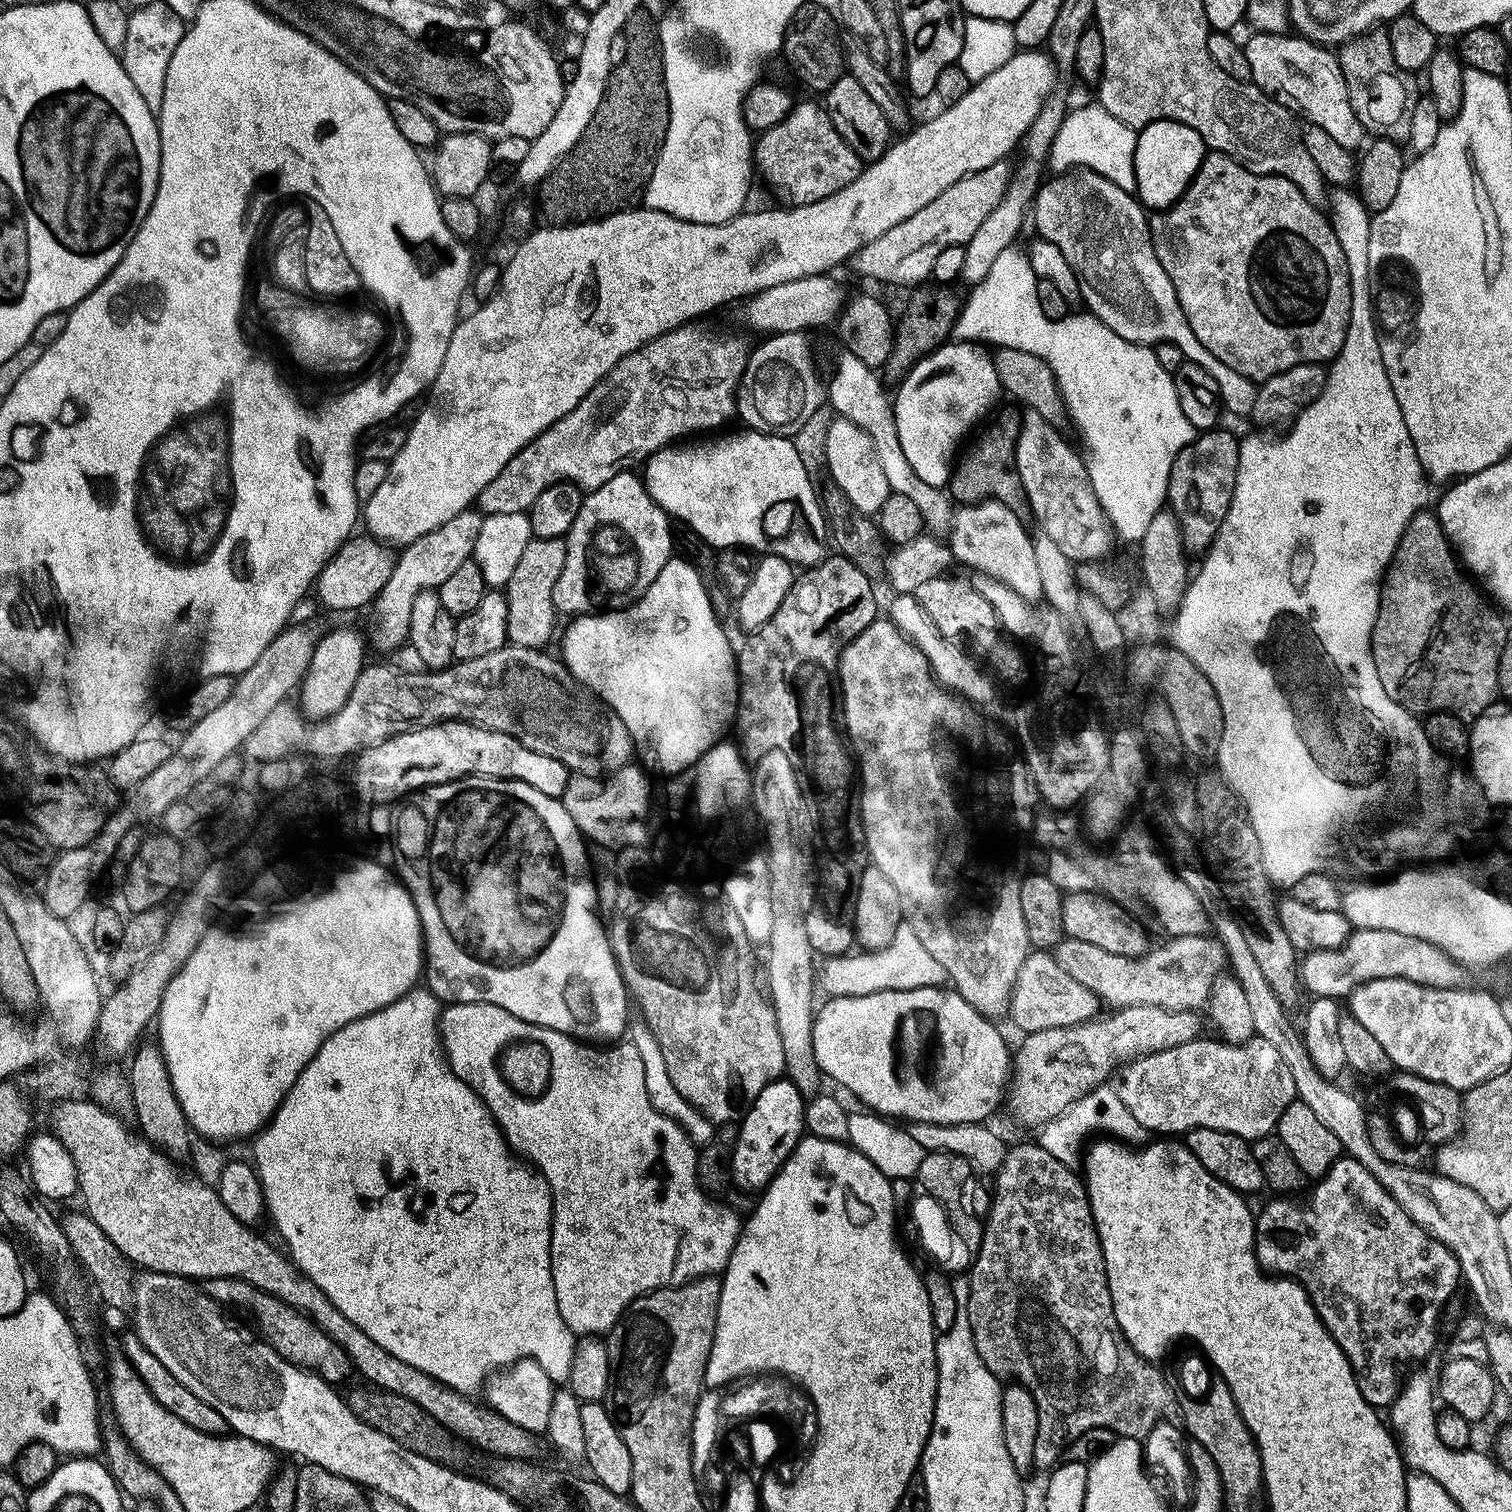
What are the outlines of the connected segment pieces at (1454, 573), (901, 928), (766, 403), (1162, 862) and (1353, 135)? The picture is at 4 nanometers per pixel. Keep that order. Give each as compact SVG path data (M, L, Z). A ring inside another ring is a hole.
M1428 510L1417 512L1411 522L1409 522L1408 529L1401 534L1396 552L1392 555L1392 562L1388 565L1388 571L1384 574L1380 590L1380 605L1376 611L1376 621L1374 622L1374 630L1372 631L1372 657L1374 658L1374 666L1378 670L1378 678L1386 690L1386 694L1390 694L1390 698L1394 702L1398 702L1403 708L1408 709L1409 712L1413 714L1450 712L1463 718L1465 721L1472 722L1477 718L1483 717L1480 715L1482 715L1495 700L1498 700L1498 689L1500 687L1500 655L1504 649L1504 639L1509 629L1504 625L1503 618L1496 616L1497 609L1489 603L1485 593L1481 591L1477 585L1476 589L1475 586L1460 573L1460 570L1462 571L1462 568L1458 563L1457 553L1454 551L1448 535L1445 534L1443 526L1440 525L1440 517Z
M902 920L898 926L898 930L894 932L894 936L886 947L873 950L864 950L861 952L852 952L842 956L833 956L823 961L825 964L818 968L818 988L825 993L825 997L833 996L861 996L862 994L870 994L871 992L881 992L882 990L898 990L931 988L943 985L947 976L945 970L939 965L939 961L935 961L934 956L926 946L922 945L913 928L908 922Z
M803 331L778 332L764 338L748 356L748 365L736 391L736 416L744 419L749 429L765 432L768 436L796 435L816 416L816 411L826 400L825 385L820 385L816 373L816 360Z
M1044 814L1039 815L1034 824L1034 837L1044 848L1041 869L1061 891L1101 892L1122 902L1140 899L1154 908L1159 924L1170 936L1203 934L1207 931L1209 915L1197 894L1179 878L1163 855L1154 856L1158 848L1146 831L1138 830L1129 836L1128 846L1132 852L1106 856L1084 852L1076 840L1073 826L1070 818Z
M1253 31L1251 35L1249 40L1243 41L1246 62L1250 62L1251 83L1258 85L1271 100L1276 100L1282 106L1286 106L1297 117L1305 116L1303 119L1307 123L1322 126L1322 130L1326 130L1326 134L1342 142L1342 146L1353 150L1359 149L1365 143L1366 133L1362 122L1358 122L1358 114L1354 114L1354 106L1350 106L1350 94L1346 90L1346 82L1340 69L1337 53L1327 47L1314 44L1310 40L1305 40L1299 34Z

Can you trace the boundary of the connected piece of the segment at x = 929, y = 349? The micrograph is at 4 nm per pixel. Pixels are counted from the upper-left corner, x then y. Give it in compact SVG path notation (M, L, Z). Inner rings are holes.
M920 286L908 300L908 309L904 317L899 317L895 325L896 341L892 344L890 358L884 363L882 380L885 385L898 386L910 374L910 370L920 360L925 360L932 352L937 352L949 343L952 328L960 317L962 300L955 296L948 286Z

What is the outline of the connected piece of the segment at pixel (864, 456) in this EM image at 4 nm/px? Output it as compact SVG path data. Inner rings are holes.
M843 418L833 419L828 428L828 437L824 440L824 456L828 459L828 472L835 487L842 490L858 511L869 514L879 513L882 502L886 502L890 491L890 478L882 470L878 460L878 450L868 431L854 422Z

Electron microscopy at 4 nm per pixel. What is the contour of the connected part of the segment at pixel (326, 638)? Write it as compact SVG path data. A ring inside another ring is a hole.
M336 628L333 632L325 631L321 635L318 646L314 650L314 658L310 658L304 683L298 692L301 700L299 703L309 717L333 716L338 714L338 710L342 710L342 706L346 706L354 690L354 682L358 682L358 674L362 674L366 666L364 644L366 648L365 633L363 636L356 628Z

